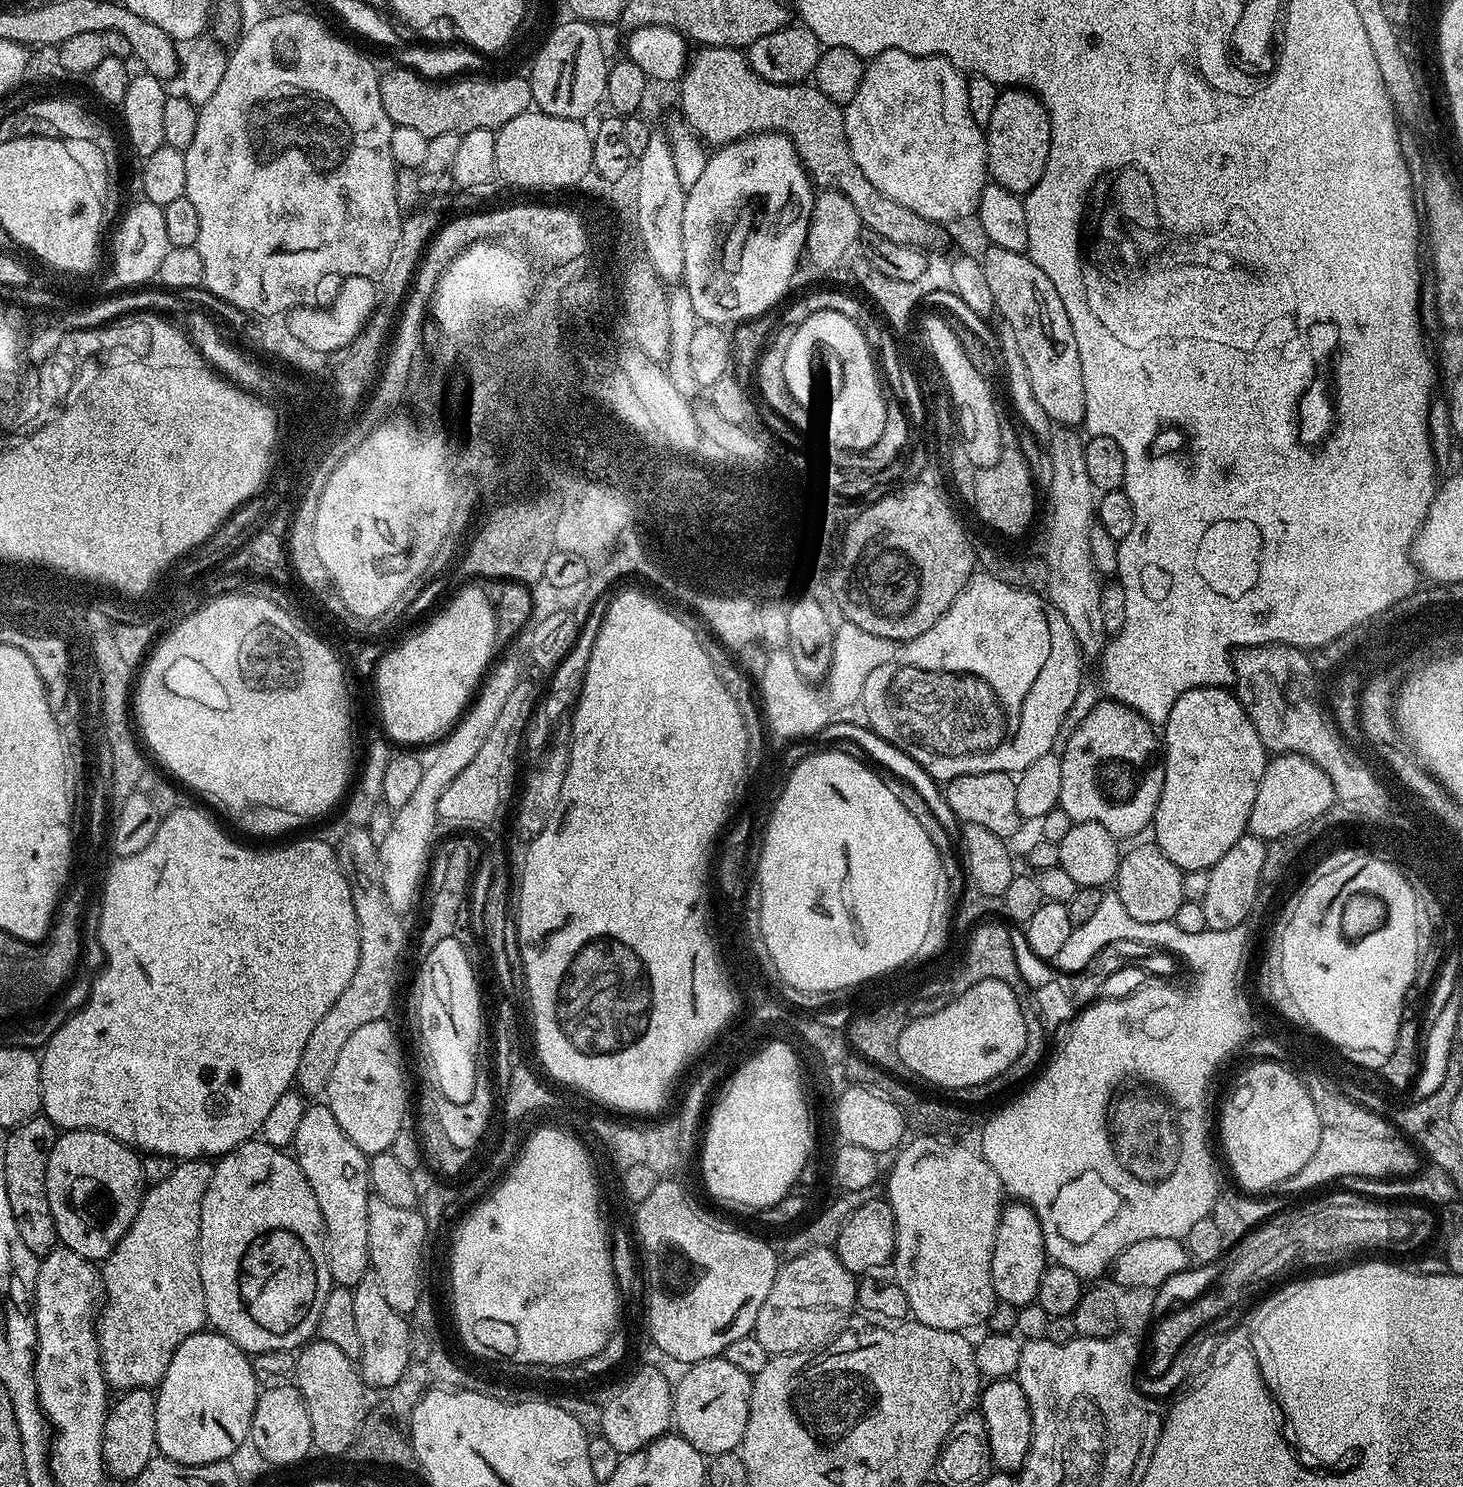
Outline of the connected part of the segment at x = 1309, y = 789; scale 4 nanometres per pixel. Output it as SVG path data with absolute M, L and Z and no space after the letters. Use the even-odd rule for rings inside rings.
M1298 753L1273 755L1264 767L1262 782L1250 810L1254 828L1260 830L1260 836L1280 836L1280 830L1296 828L1296 823L1304 824L1304 820L1316 817L1316 812L1328 804L1328 796L1332 796L1332 792L1328 792L1328 780L1324 780L1324 776L1320 776L1312 764L1304 764Z

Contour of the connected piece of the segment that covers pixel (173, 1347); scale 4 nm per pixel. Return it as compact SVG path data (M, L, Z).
M207 1159L179 1161L174 1174L170 1174L170 1178L165 1178L163 1182L151 1185L145 1191L144 1200L140 1203L140 1209L130 1226L130 1230L126 1230L126 1234L120 1239L116 1249L102 1261L102 1279L106 1303L98 1317L96 1340L100 1344L100 1365L104 1367L104 1377L108 1379L108 1383L113 1389L155 1389L159 1385L160 1379L166 1374L166 1370L170 1366L170 1358L176 1353L178 1346L182 1342L186 1342L186 1338L190 1338L190 1334L205 1331L208 1315L206 1314L206 1302L200 1281L200 1219L202 1218L202 1198L206 1194L206 1186L210 1186L212 1169L213 1165Z

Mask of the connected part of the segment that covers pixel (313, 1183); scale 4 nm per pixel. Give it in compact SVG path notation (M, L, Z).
M327 1103L307 1105L298 1125L291 1147L314 1198L322 1210L324 1230L328 1242L328 1265L333 1281L340 1286L355 1286L369 1275L368 1262L368 1183L369 1157L364 1155L338 1126L338 1118L328 1109Z

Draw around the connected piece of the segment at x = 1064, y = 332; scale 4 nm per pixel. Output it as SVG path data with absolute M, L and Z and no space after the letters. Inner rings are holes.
M985 247L982 265L995 311L1000 311L1003 323L1010 325L1018 338L1026 370L1030 374L1030 395L1056 426L1080 426L1086 414L1086 390L1082 382L1082 362L1078 342L1062 306L1054 282L1042 274L1039 266L1023 252Z

